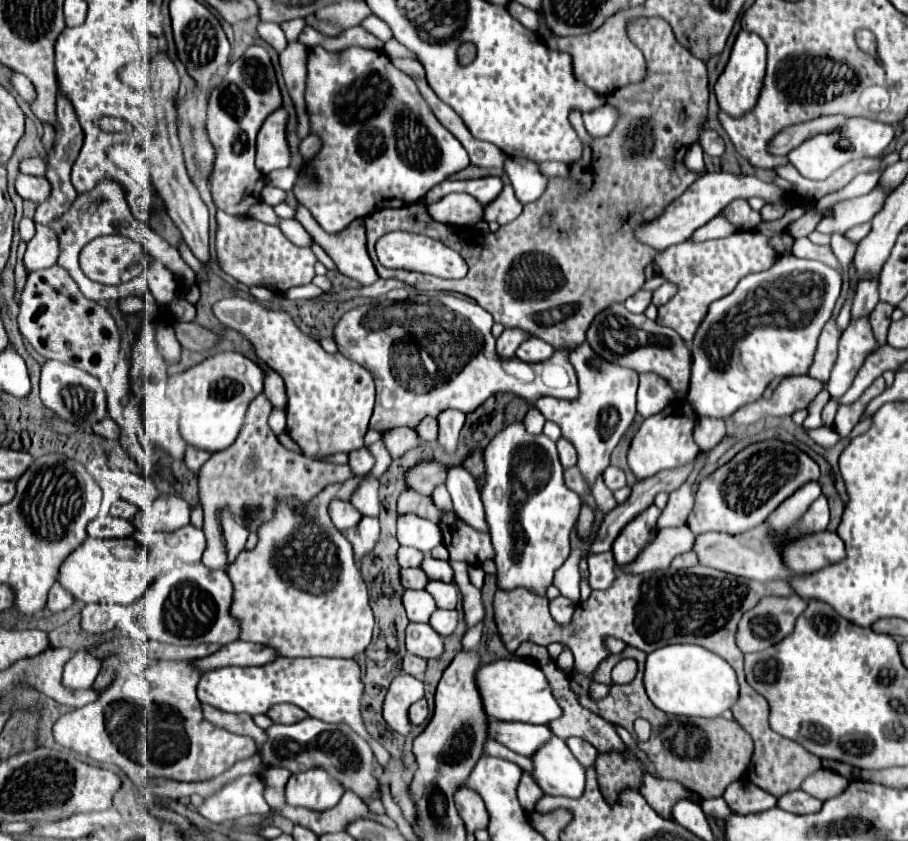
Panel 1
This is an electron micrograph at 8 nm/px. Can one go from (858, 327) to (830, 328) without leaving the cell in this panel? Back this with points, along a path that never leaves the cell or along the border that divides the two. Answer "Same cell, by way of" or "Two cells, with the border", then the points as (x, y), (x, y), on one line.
Two cells, with the border (824, 385), (826, 385), (827, 382), (829, 382), (831, 372), (834, 368), (834, 363), (837, 361), (838, 343), (841, 339), (842, 333)

